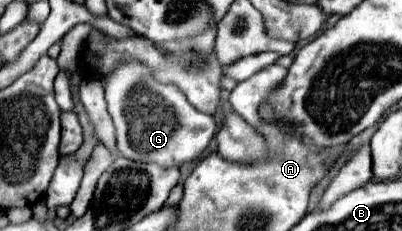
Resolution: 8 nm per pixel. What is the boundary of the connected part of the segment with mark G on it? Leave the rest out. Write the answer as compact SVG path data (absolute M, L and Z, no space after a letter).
M119 64L105 86L105 100L117 130L117 150L135 162L153 162L161 168L179 168L193 162L209 146L217 124L213 116L199 114L175 86L157 84L143 64Z

